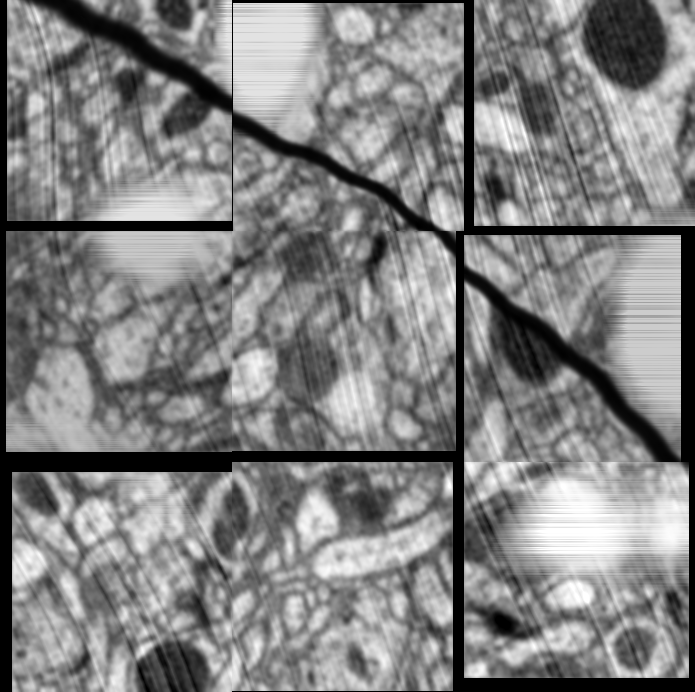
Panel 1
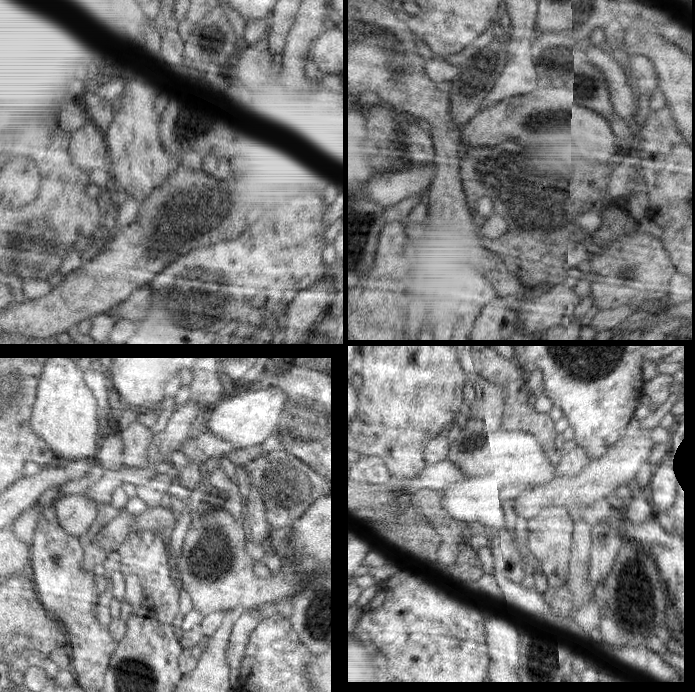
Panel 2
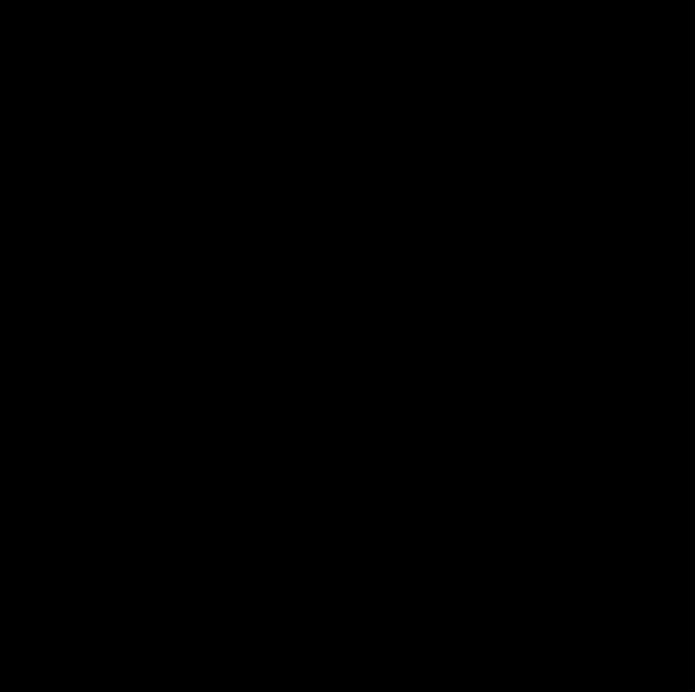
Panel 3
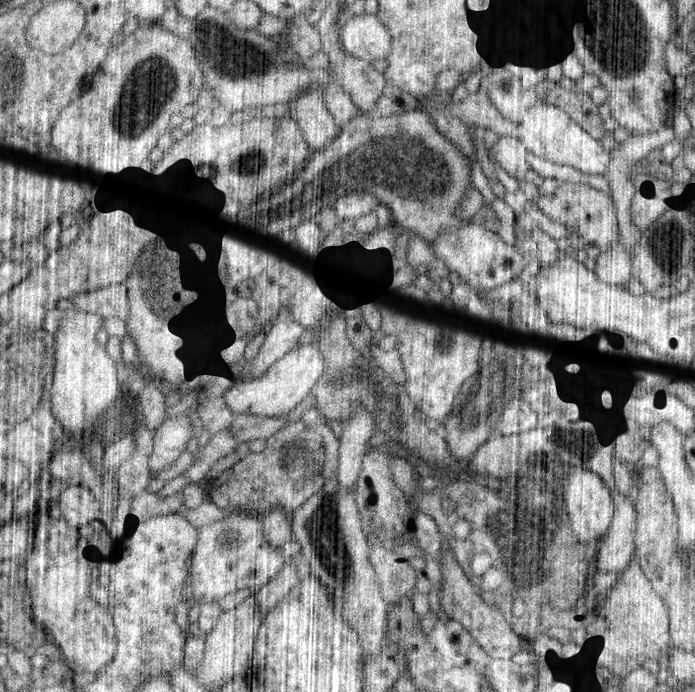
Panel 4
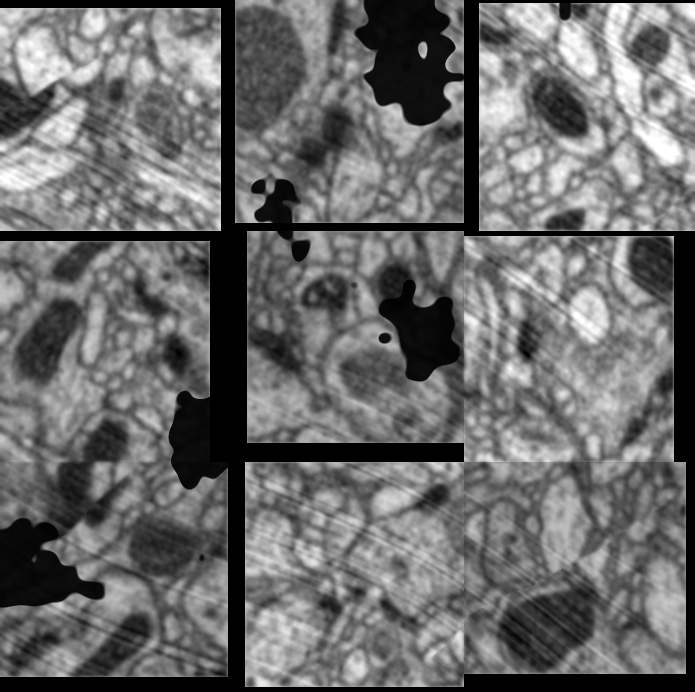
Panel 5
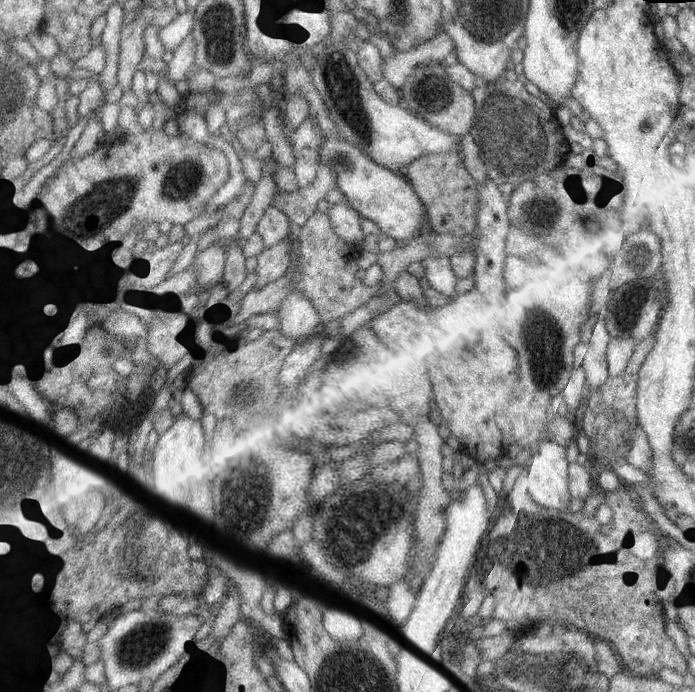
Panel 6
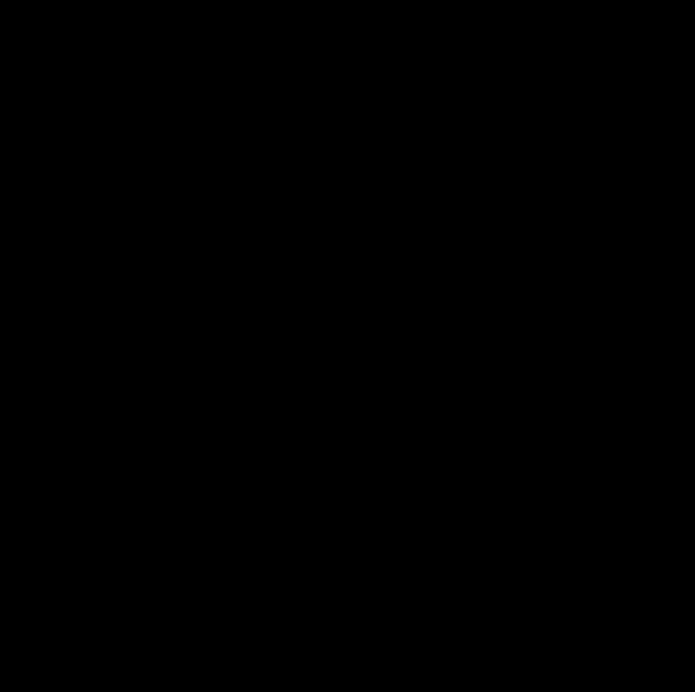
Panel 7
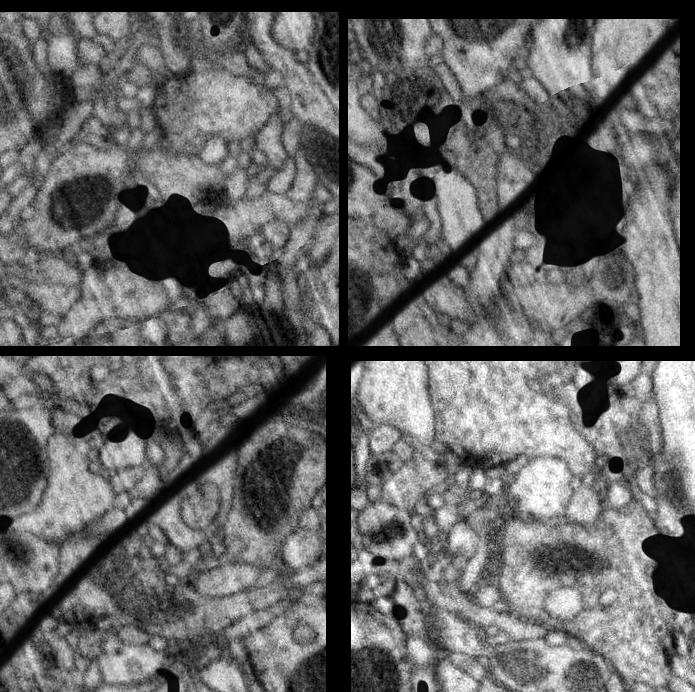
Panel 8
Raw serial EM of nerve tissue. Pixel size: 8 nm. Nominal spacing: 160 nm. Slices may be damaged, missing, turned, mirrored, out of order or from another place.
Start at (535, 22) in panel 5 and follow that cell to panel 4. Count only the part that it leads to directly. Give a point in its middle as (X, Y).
(365, 36)

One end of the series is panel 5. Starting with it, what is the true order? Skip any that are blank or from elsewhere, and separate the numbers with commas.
5, 8, 6, 1, 2, 4

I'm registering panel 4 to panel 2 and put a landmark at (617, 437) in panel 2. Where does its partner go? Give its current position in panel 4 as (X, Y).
(661, 143)

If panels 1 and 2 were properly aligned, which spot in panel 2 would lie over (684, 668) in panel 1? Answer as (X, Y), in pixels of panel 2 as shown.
(673, 299)

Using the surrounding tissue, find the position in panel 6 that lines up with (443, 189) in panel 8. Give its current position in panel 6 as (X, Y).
(409, 192)

